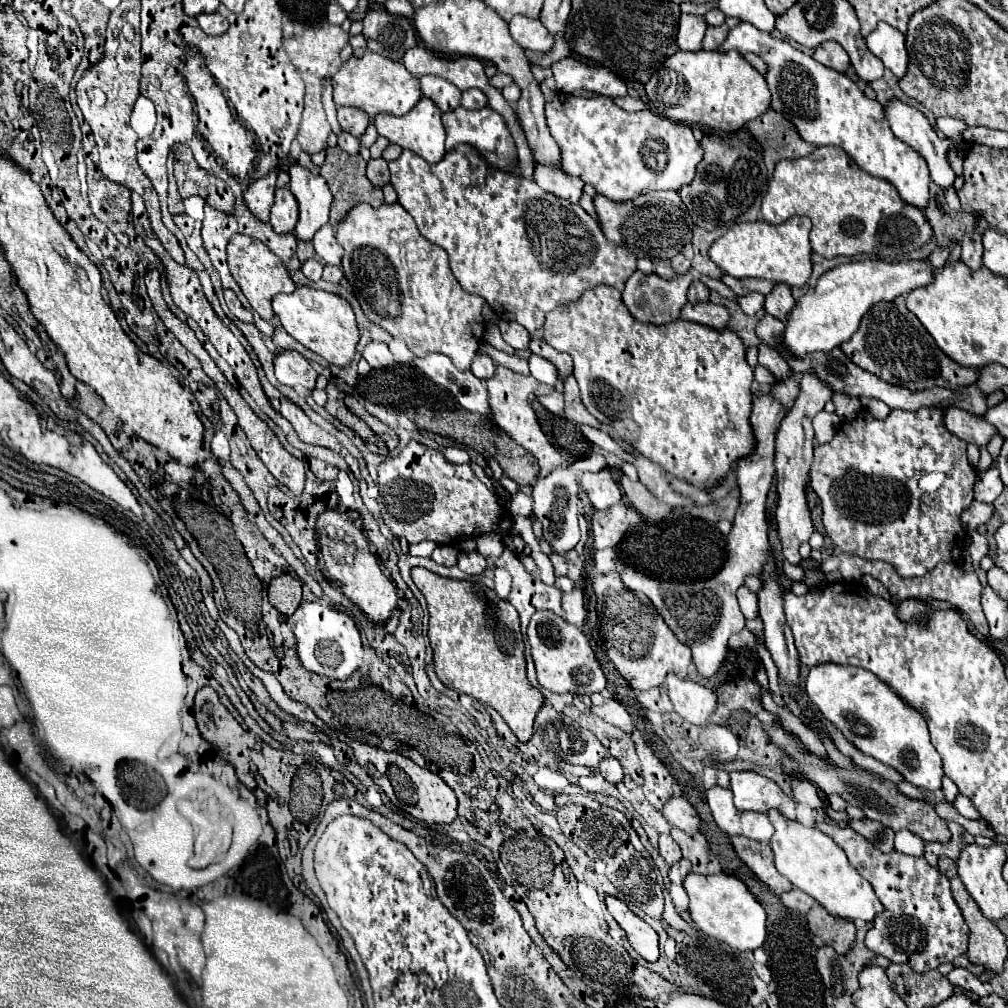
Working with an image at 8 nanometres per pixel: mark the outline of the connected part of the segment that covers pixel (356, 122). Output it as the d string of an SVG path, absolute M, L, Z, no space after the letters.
M338 107L338 123L342 131L348 131L354 137L362 137L370 123L370 117L356 107Z

